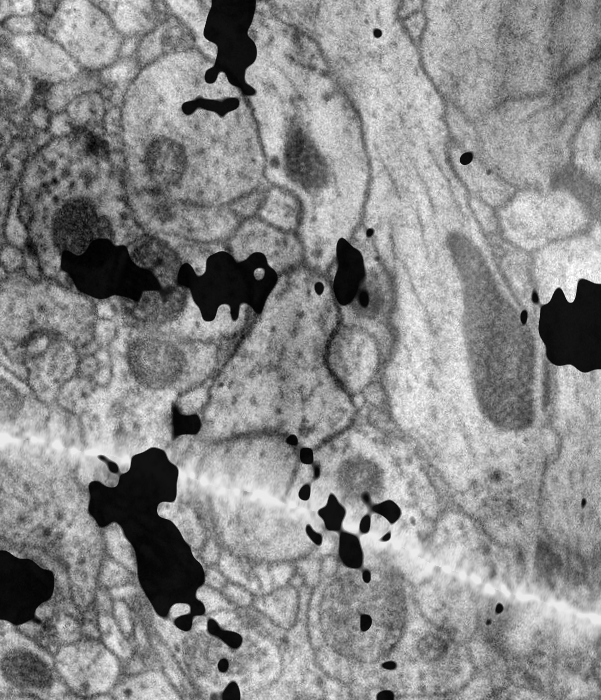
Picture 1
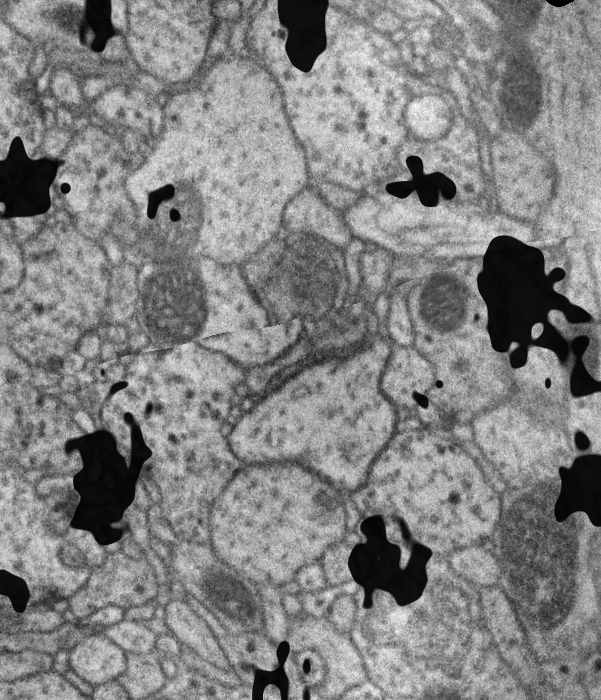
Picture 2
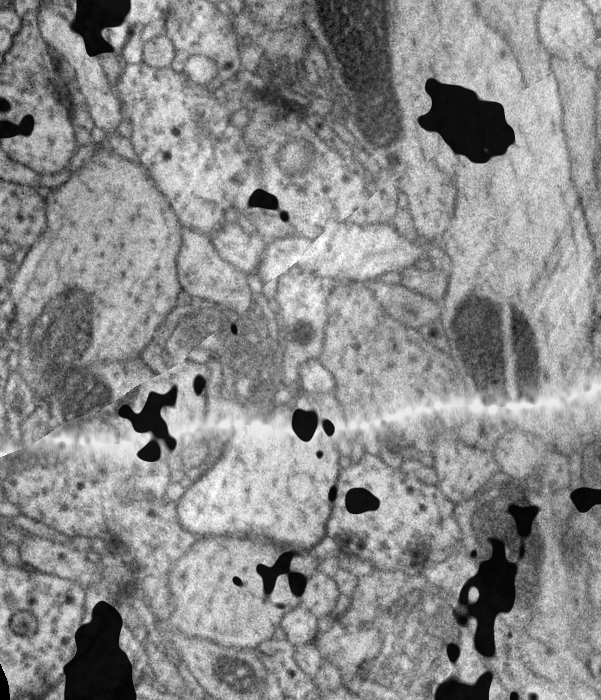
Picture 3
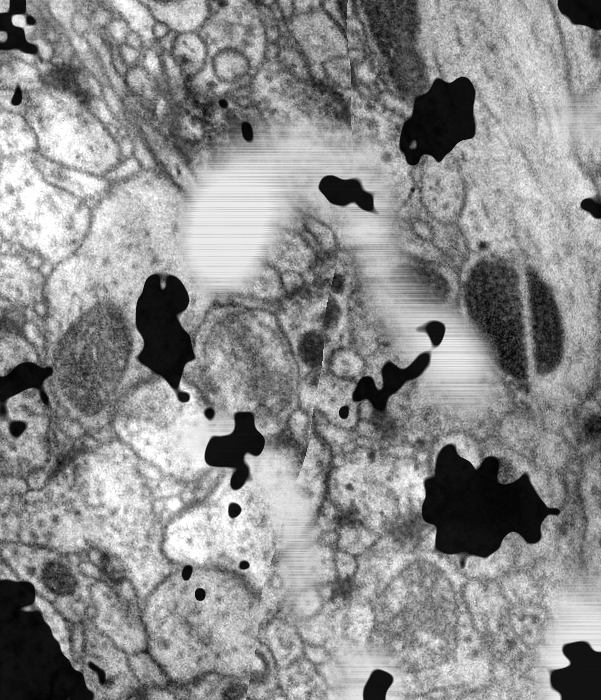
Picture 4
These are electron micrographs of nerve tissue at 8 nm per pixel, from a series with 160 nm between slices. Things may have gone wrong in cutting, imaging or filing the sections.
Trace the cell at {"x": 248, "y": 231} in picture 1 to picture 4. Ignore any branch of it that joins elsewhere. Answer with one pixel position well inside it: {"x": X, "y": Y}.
{"x": 242, "y": 361}

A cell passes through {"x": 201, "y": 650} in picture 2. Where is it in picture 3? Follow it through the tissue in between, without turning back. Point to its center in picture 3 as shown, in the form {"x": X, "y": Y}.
{"x": 169, "y": 676}

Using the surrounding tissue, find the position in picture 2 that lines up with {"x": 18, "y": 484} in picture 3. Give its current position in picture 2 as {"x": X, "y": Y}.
{"x": 72, "y": 389}

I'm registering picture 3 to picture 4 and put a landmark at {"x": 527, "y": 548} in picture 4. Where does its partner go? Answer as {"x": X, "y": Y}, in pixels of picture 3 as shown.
{"x": 530, "y": 572}

